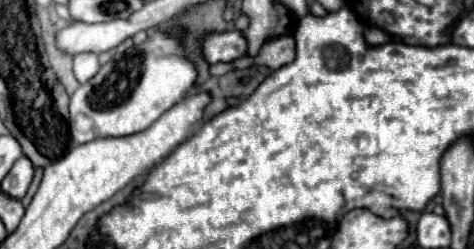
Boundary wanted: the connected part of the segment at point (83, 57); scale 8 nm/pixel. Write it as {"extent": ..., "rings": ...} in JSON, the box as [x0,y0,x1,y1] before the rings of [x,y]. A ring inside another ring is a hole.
{"extent":[73,53,101,83],"rings":[[[81,53],[81,55],[73,57],[73,73],[79,83],[89,81],[99,69],[101,69],[101,65],[99,65],[99,59],[95,53]]]}

